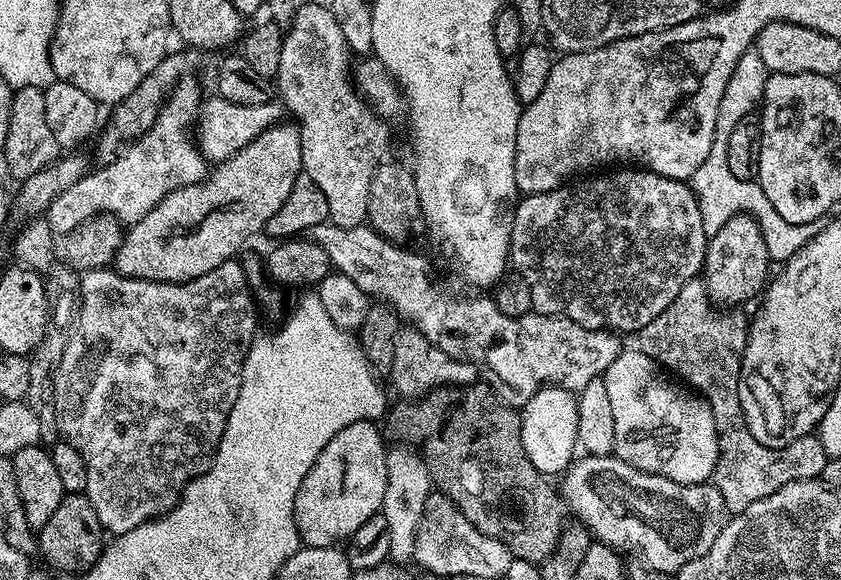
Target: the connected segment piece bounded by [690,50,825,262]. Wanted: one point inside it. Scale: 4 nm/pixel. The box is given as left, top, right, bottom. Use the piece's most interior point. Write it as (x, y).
(720, 196)

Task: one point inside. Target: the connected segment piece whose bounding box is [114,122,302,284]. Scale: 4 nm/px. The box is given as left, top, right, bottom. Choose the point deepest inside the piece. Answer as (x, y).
(197, 227)

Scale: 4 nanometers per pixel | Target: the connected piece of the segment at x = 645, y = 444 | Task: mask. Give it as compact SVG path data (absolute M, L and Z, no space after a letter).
M625 351L623 364L624 372L620 366L613 367L604 380L614 410L615 451L620 459L652 476L666 476L679 484L711 481L720 443L714 414L703 396L669 378L661 365L646 354Z

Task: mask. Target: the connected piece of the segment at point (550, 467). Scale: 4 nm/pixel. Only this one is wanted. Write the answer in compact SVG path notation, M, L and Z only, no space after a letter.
M543 388L522 405L522 446L526 446L526 458L534 462L534 470L546 477L556 478L568 471L578 452L577 397L564 388Z

